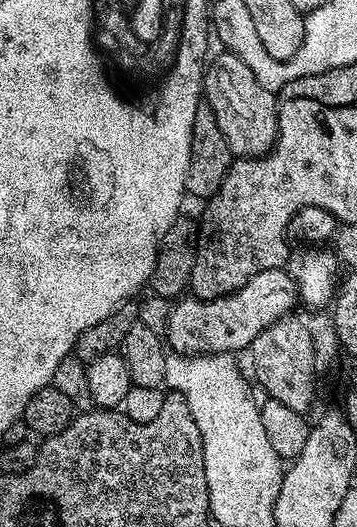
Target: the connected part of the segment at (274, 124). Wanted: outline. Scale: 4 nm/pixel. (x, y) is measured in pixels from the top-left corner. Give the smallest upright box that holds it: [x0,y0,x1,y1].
[205,50,279,157]

